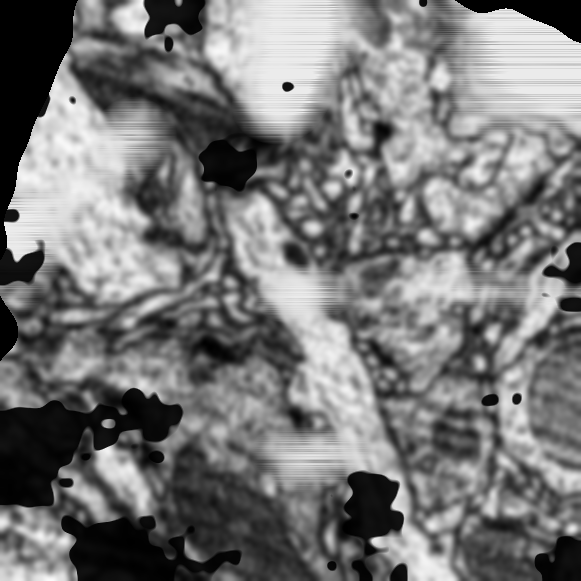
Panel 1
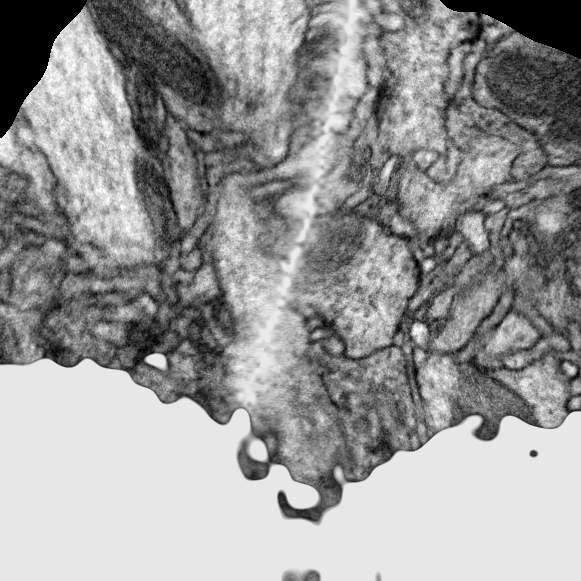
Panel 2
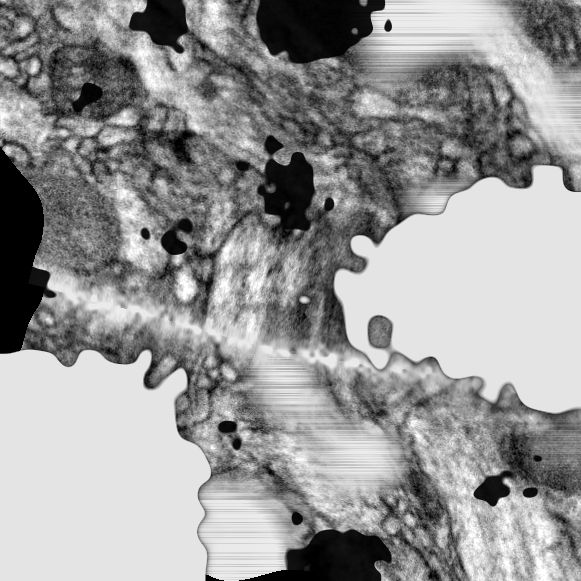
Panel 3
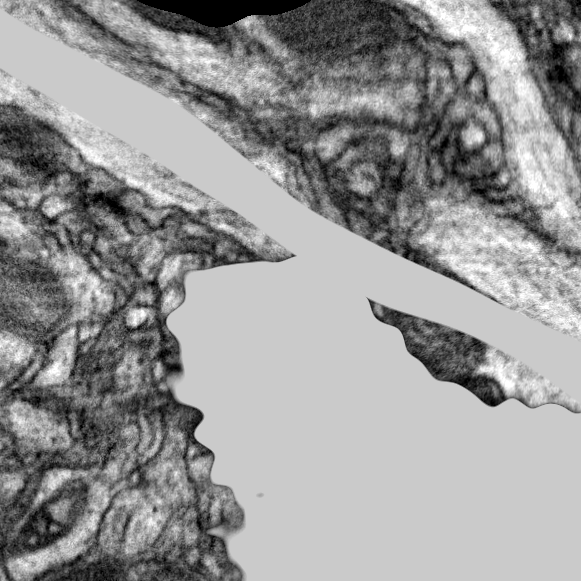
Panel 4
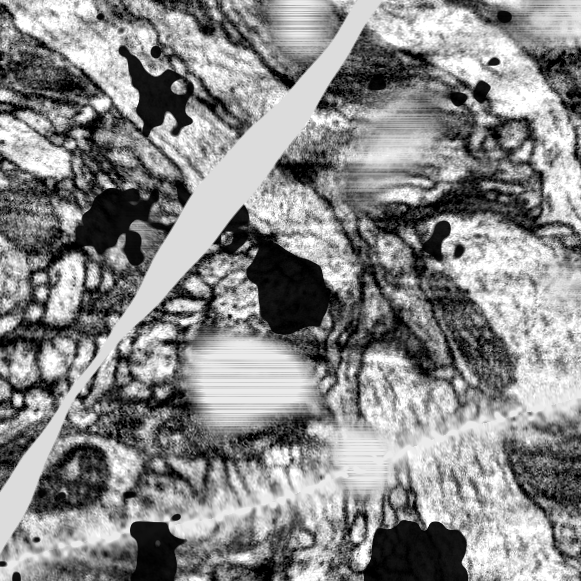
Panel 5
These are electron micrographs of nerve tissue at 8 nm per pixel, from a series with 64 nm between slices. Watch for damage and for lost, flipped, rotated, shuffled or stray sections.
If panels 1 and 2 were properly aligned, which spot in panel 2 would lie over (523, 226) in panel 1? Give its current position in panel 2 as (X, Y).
(464, 238)

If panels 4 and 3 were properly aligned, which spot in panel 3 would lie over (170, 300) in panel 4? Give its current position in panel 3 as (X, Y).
(224, 285)

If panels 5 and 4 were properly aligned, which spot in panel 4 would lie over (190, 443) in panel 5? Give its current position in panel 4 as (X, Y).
(160, 453)

